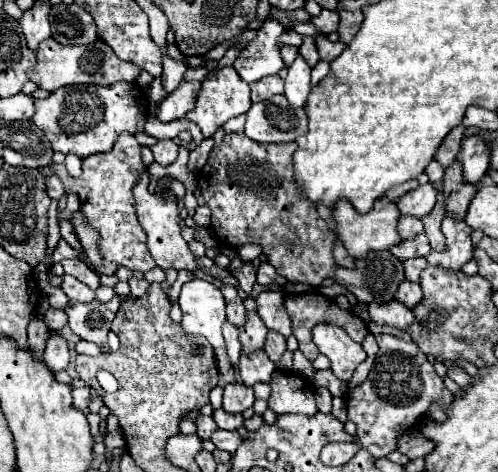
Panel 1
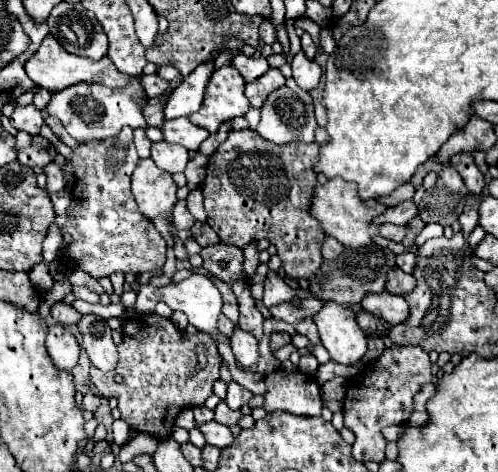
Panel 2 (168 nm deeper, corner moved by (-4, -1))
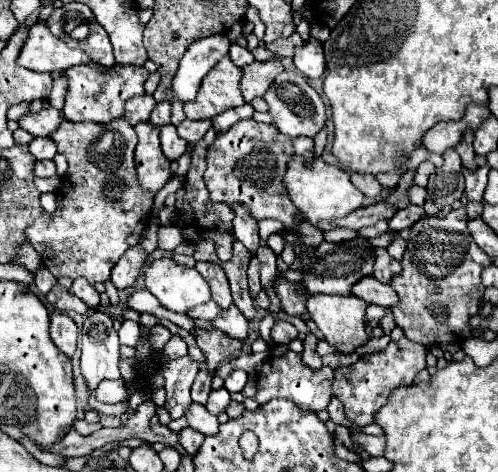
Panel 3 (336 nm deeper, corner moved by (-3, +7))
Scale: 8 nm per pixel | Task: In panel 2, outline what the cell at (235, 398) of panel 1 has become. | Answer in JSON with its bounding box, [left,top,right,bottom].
[224,382,254,410]

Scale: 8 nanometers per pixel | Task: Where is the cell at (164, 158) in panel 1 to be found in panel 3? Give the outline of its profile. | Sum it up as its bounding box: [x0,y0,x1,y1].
[161,124,187,160]

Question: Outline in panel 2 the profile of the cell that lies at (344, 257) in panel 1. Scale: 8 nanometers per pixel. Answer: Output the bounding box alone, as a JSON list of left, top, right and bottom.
[324,238,344,260]

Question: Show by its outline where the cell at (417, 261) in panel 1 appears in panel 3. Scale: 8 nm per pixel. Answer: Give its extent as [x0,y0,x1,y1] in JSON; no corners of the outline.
[387,234,405,260]

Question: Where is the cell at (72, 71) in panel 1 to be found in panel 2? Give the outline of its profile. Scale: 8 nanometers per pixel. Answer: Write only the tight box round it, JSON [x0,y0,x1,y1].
[24,34,130,92]

